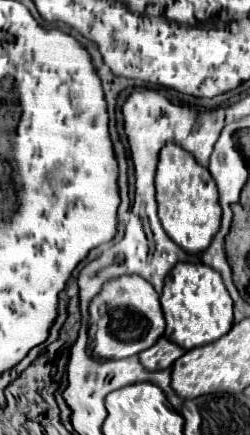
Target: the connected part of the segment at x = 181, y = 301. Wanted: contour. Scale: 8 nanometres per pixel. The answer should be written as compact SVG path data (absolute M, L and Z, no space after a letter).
M179 262L171 268L165 278L165 288L161 292L161 308L165 314L167 330L165 336L185 350L211 344L225 336L233 326L233 302L219 276L207 264Z

